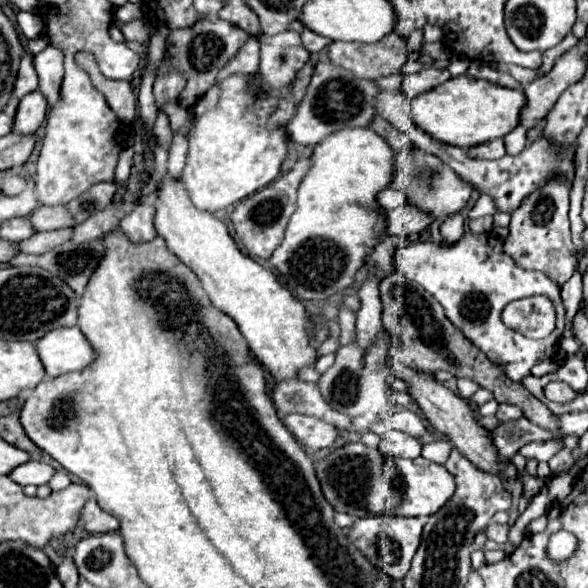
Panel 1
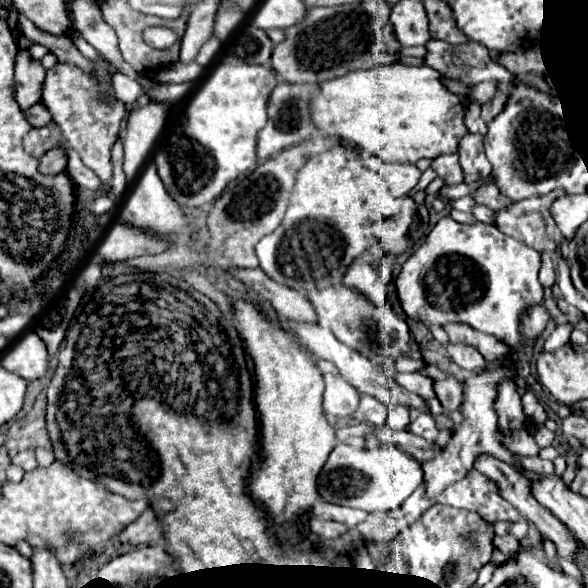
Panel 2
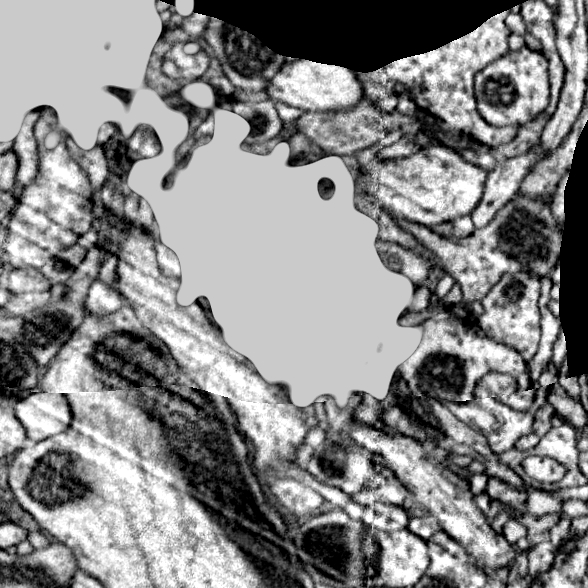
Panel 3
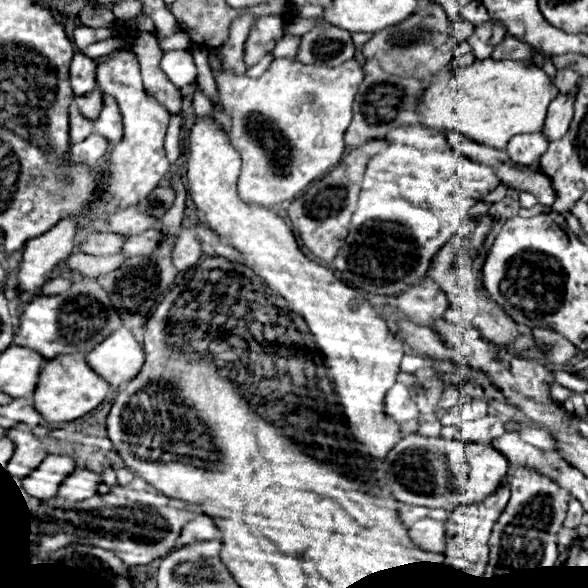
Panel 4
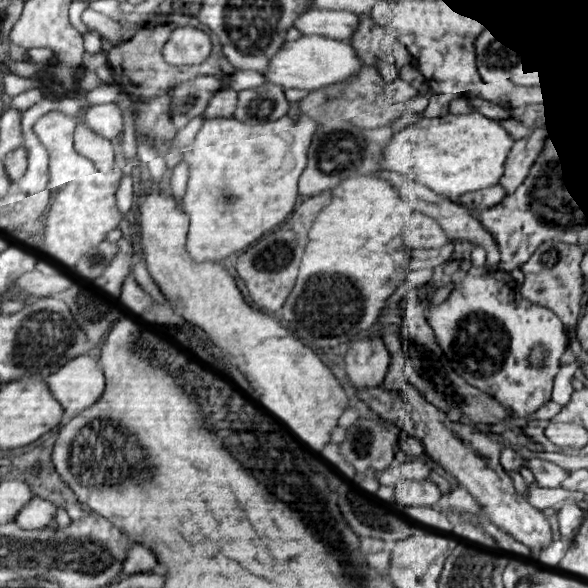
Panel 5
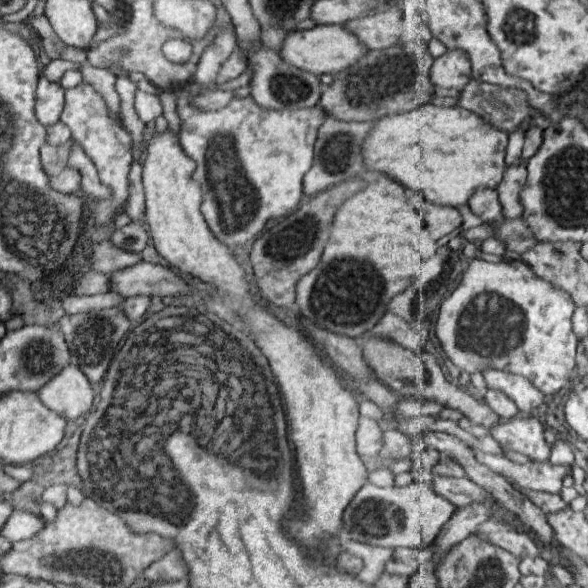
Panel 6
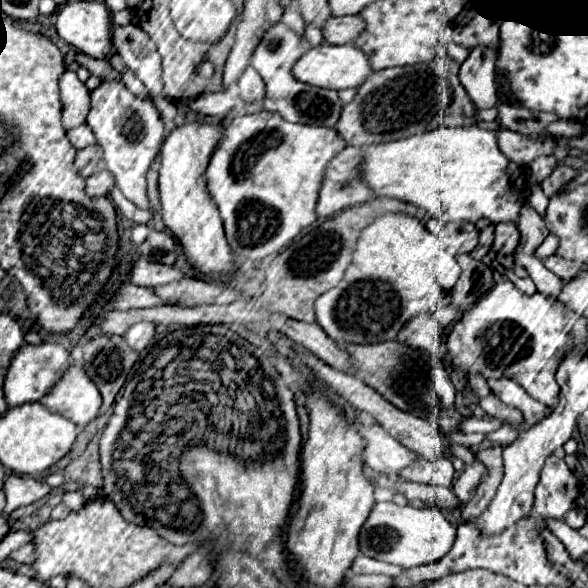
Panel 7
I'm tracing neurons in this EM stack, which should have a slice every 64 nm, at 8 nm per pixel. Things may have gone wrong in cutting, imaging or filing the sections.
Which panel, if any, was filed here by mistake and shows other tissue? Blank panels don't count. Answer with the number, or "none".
none

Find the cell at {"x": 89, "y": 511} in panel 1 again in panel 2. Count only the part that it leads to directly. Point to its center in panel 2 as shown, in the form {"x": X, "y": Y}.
{"x": 146, "y": 531}

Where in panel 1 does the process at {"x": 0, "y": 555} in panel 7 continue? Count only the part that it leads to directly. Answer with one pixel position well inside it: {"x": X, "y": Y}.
{"x": 32, "y": 473}

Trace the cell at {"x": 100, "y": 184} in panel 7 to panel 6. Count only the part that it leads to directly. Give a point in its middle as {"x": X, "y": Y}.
{"x": 68, "y": 182}

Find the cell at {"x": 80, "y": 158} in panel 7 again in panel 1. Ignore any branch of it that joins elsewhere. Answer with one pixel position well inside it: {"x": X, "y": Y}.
{"x": 0, "y": 126}

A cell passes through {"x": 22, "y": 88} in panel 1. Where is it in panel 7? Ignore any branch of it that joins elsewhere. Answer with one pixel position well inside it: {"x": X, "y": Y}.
{"x": 75, "y": 97}

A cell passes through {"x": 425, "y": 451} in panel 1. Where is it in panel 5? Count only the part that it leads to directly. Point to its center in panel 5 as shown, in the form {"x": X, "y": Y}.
{"x": 459, "y": 501}

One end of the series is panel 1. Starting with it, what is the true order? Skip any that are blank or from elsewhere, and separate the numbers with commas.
1, 3, 5, 4, 6, 2, 7

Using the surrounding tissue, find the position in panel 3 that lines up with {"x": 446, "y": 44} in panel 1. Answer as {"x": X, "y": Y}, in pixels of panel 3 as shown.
{"x": 418, "y": 118}

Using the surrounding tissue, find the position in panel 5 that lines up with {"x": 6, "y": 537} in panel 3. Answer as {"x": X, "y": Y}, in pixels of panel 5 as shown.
{"x": 47, "y": 517}

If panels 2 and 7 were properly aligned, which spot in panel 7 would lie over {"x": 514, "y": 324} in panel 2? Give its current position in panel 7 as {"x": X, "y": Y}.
{"x": 561, "y": 389}

